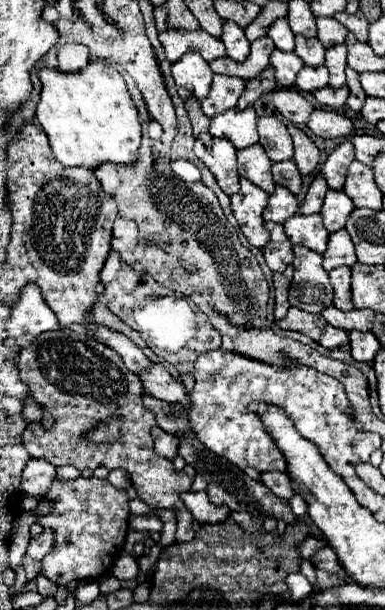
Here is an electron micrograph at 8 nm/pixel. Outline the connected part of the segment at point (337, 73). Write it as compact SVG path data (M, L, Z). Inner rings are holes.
M333 45L325 53L325 67L329 69L329 85L339 87L345 85L345 45Z

